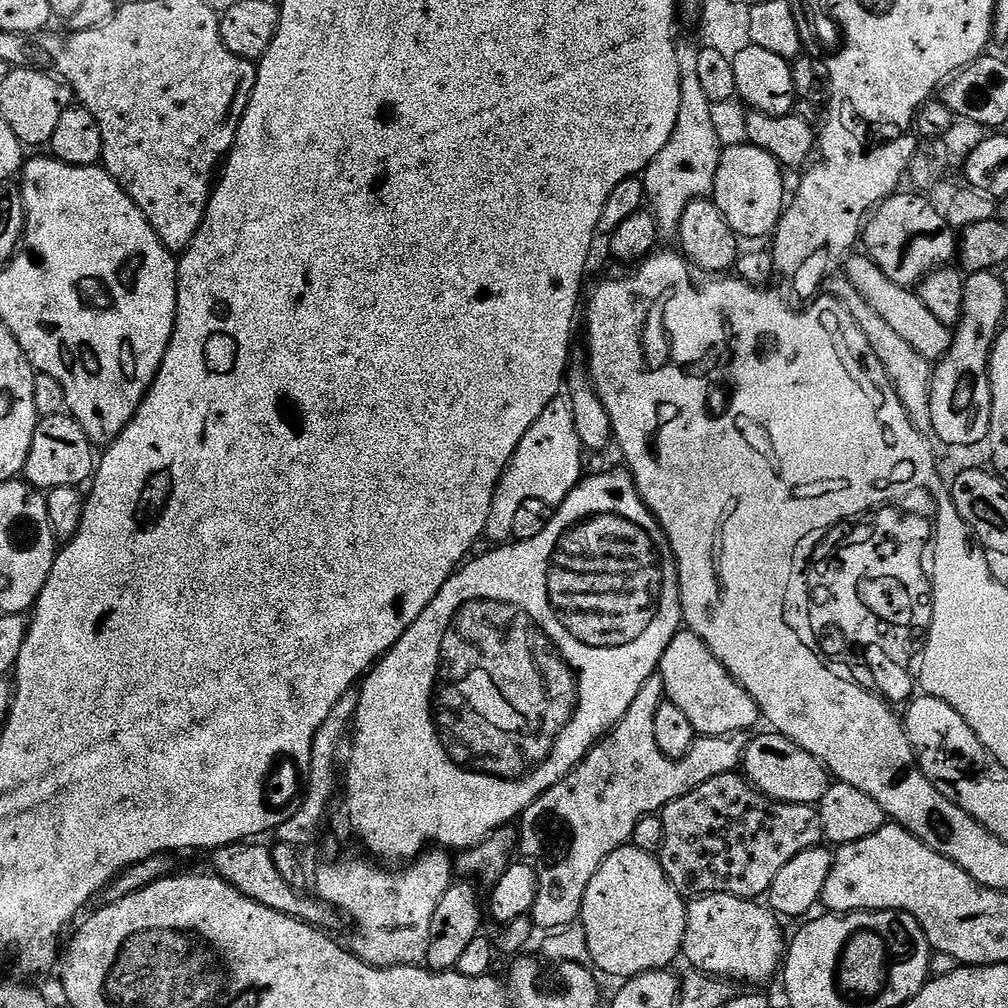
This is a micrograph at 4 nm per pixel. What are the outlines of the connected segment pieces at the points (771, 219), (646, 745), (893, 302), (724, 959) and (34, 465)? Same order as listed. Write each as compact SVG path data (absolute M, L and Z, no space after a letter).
M747 142L732 144L723 149L720 154L720 165L718 174L714 178L711 199L715 200L718 210L726 218L726 222L732 227L737 237L748 240L760 240L771 237L776 229L776 224L783 215L786 207L786 196L784 200L784 175L785 169L766 150L758 150L758 146Z
M651 683L644 684L642 690L638 690L638 698L630 702L630 710L626 710L623 718L604 739L597 740L596 745L588 751L588 757L569 776L564 776L557 784L550 786L550 790L543 792L519 817L518 852L535 869L537 878L537 896L530 913L537 929L569 928L579 921L590 878L598 874L598 866L602 866L602 862L606 862L614 850L625 847L631 841L634 826L638 826L642 818L657 815L670 802L690 794L690 790L698 790L702 782L710 782L710 778L718 778L741 767L744 749L749 742L749 737L743 732L729 736L697 735L681 760L672 760L662 754L652 733L652 687Z
M849 255L846 260L846 275L856 293L866 298L874 314L883 318L905 342L910 342L910 346L914 346L914 350L922 354L922 358L929 362L939 362L950 350L953 329L942 326L942 322L938 322L938 318L930 314L930 309L922 302L919 291L890 282L890 278L886 278L886 274L882 274L879 266L869 260L867 255L856 255Z
M730 894L697 896L688 904L683 959L688 959L695 971L706 972L710 976L727 978L732 982L741 980L744 984L764 984L775 972L777 975L781 971L786 955L786 936L784 940L784 932L779 923L781 921L776 913L756 900L743 900Z
M45 416L34 430L34 442L30 442L30 454L26 458L22 476L33 488L47 490L70 486L80 488L91 481L97 461L92 460L94 445L92 439L82 430L77 420L63 416Z

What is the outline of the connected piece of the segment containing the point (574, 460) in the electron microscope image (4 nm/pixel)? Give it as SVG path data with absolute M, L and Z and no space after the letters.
M564 398L552 400L550 406L542 410L538 422L526 430L526 438L518 442L518 450L514 450L494 490L494 502L490 506L490 518L486 518L484 536L493 545L503 545L512 535L514 513L518 511L518 506L522 506L522 502L530 502L530 498L538 498L553 506L562 503L582 479L585 471L583 455L578 430L574 430L571 403Z

